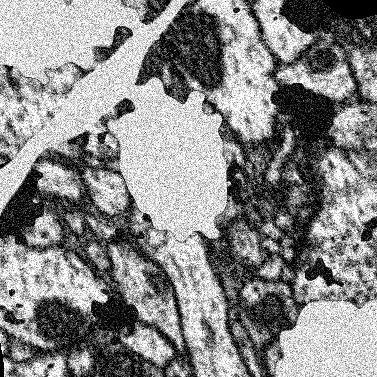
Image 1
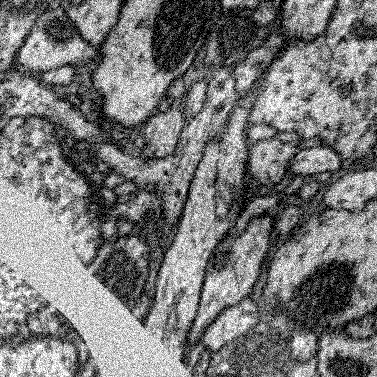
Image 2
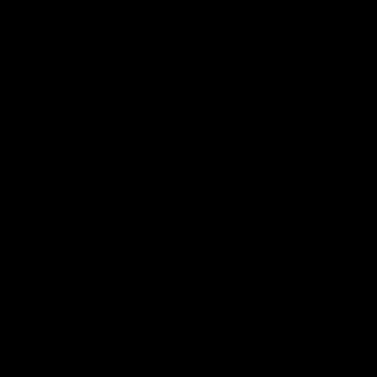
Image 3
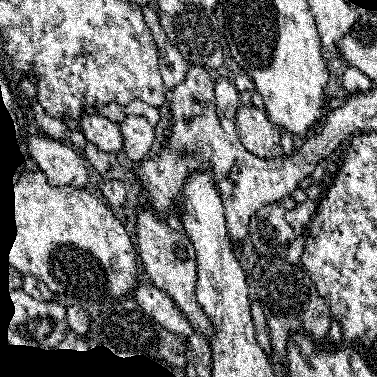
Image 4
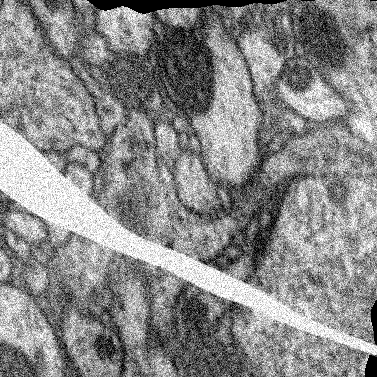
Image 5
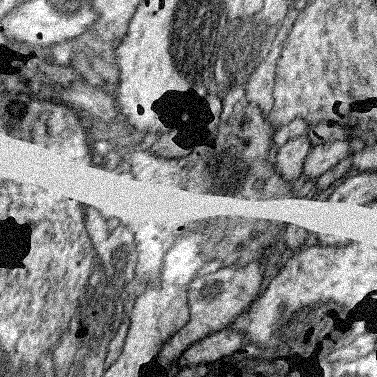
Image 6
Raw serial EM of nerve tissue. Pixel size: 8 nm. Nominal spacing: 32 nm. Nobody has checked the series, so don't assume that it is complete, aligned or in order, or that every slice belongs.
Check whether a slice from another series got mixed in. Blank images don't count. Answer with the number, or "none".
none

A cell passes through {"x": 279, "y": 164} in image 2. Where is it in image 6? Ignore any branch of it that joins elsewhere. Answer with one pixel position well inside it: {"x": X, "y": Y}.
{"x": 289, "y": 158}

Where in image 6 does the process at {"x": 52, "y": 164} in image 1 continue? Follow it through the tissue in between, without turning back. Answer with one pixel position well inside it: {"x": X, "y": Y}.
{"x": 319, "y": 159}

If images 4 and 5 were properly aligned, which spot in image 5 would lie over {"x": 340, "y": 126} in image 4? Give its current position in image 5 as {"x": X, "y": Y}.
{"x": 275, "y": 171}

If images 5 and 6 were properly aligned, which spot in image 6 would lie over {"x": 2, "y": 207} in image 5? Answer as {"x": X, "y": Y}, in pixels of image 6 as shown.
{"x": 352, "y": 135}

